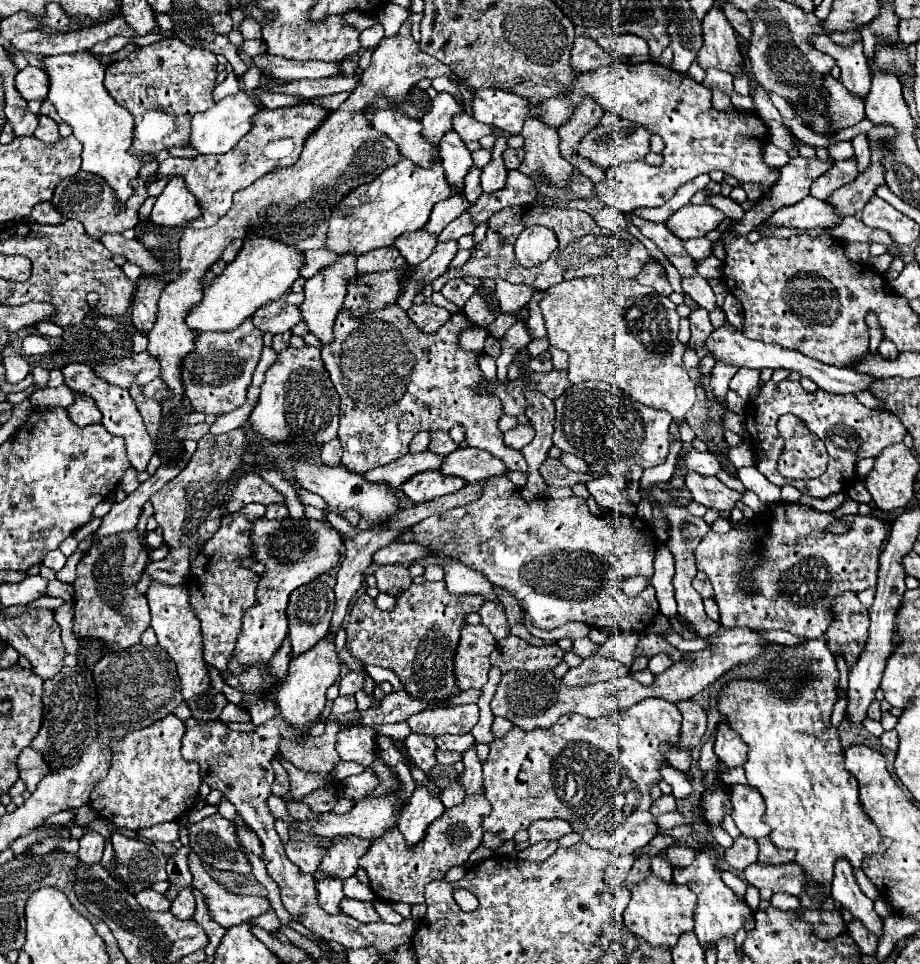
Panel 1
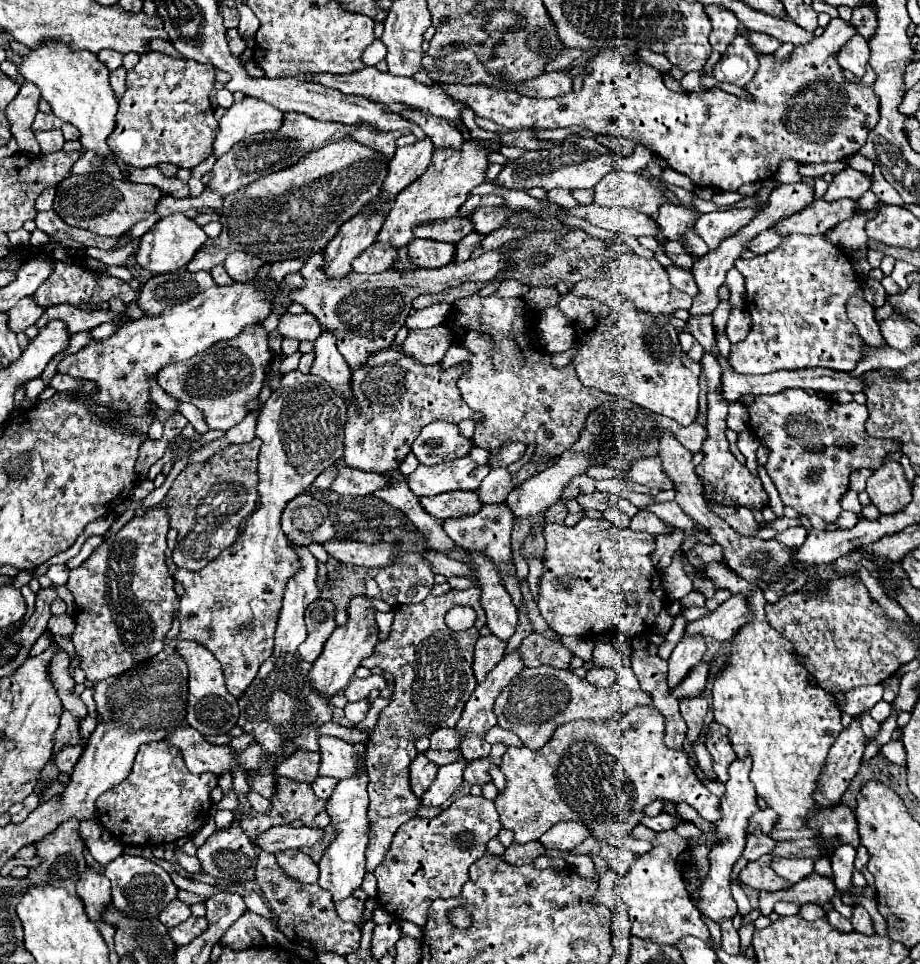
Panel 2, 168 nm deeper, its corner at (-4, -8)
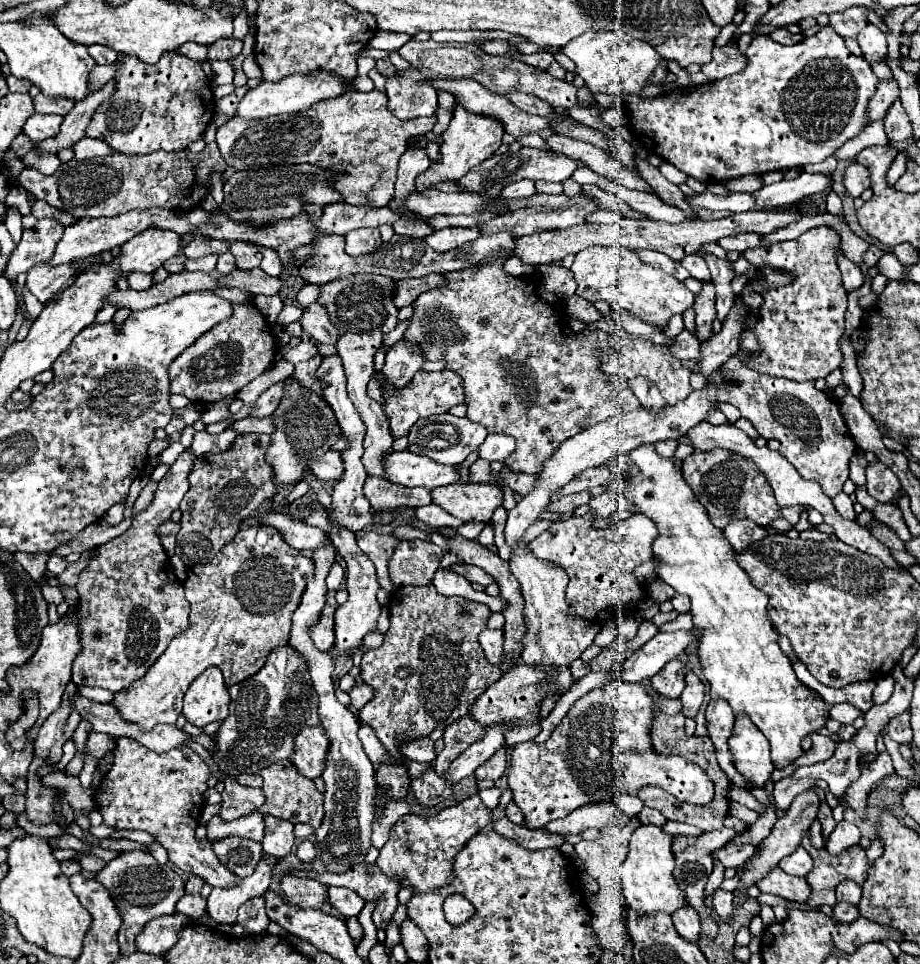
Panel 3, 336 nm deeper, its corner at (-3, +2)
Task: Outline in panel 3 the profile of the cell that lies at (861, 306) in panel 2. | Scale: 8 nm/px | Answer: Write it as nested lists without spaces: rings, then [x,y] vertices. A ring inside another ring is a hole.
[[[839,255],[839,269],[843,273],[843,285],[845,285],[847,293],[853,293],[853,291],[861,289],[863,273],[853,261],[849,261],[845,255]]]

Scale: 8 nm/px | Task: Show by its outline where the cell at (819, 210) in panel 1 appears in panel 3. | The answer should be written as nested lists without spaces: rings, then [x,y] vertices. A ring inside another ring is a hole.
[[[737,233],[737,235],[731,235],[731,237],[723,237],[719,241],[719,245],[725,251],[739,251],[739,253],[743,253],[745,249],[759,247],[761,239],[763,239],[763,235],[757,235],[757,233]]]

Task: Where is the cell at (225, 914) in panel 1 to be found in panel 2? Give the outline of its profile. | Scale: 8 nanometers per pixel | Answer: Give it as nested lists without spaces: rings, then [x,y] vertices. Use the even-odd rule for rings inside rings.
[[[190,917],[188,921],[184,921],[176,927],[170,927],[168,935],[174,941],[174,945],[180,947],[180,945],[186,945],[192,939],[196,939],[204,931],[204,927],[208,927],[208,921],[204,917]]]

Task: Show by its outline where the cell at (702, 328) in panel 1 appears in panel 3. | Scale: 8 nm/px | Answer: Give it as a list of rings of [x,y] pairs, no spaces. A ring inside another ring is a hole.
[[[713,449],[713,451],[693,451],[683,461],[683,477],[695,493],[695,499],[707,509],[711,523],[723,529],[729,521],[747,517],[761,527],[767,527],[775,517],[779,517],[779,505],[773,497],[773,489],[759,473],[757,465],[743,455]]]

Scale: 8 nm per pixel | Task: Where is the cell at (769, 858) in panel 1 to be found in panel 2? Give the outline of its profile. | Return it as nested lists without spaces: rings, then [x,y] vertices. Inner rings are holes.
[[[780,857],[780,859],[772,861],[772,869],[780,877],[784,877],[786,881],[798,883],[804,877],[808,877],[808,875],[814,873],[814,861],[812,859],[796,859],[796,857],[790,857],[790,859]]]

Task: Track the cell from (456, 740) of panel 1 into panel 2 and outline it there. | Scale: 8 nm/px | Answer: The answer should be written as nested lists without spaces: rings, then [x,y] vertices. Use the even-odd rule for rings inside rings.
[[[428,749],[428,751],[426,751],[426,757],[440,767],[440,765],[444,765],[444,763],[456,761],[456,759],[460,757],[460,751],[458,751],[458,749],[454,749],[454,751],[434,751],[434,749]]]

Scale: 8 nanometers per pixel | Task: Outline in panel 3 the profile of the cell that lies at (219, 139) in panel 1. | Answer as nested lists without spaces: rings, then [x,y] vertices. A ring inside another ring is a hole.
[[[317,73],[317,75],[289,75],[277,83],[259,83],[257,87],[249,89],[245,97],[237,105],[237,117],[241,119],[265,119],[271,115],[283,115],[283,113],[299,113],[309,109],[315,101],[339,97],[345,93],[345,83],[341,77],[335,77],[333,73]]]

